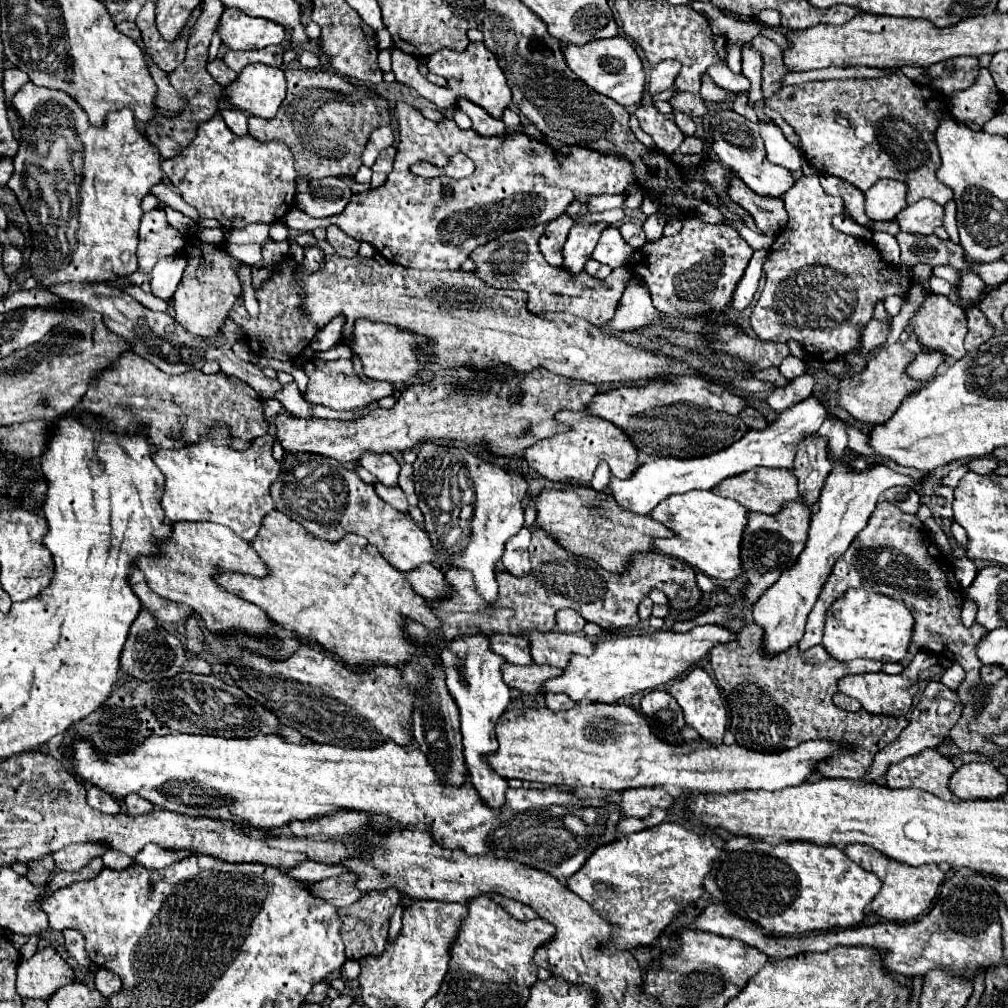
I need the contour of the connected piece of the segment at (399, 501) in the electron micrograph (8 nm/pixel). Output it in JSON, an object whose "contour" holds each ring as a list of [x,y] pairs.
{"contour":[[[377,482],[377,484],[375,484],[375,490],[377,490],[377,494],[379,494],[387,504],[391,504],[393,508],[397,508],[401,514],[407,514],[409,504],[407,504],[407,500],[405,500],[405,496],[403,496],[403,490],[401,490],[399,486],[391,488],[391,486],[383,486],[381,482]]]}

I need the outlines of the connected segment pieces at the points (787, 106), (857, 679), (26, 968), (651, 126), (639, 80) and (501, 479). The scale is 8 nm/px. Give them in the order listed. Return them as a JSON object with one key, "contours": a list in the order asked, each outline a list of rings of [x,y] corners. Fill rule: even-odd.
{"contours":[[[[895,72],[885,78],[877,80],[823,80],[823,82],[805,82],[797,86],[783,86],[773,96],[763,100],[761,108],[755,108],[757,118],[765,124],[775,124],[765,110],[773,110],[783,116],[783,120],[793,128],[793,132],[799,136],[801,150],[809,164],[819,174],[837,176],[841,180],[851,182],[859,190],[871,188],[879,178],[891,178],[907,184],[907,202],[915,204],[921,198],[929,198],[941,206],[945,206],[949,200],[953,200],[951,188],[947,188],[943,182],[935,178],[937,168],[941,166],[939,150],[933,138],[935,128],[939,126],[941,114],[949,112],[945,98],[937,94],[933,88],[919,86],[913,80],[909,80],[903,72]],[[837,116],[843,116],[849,120],[849,126],[837,124]]],[[[911,666],[905,668],[905,672],[897,676],[889,676],[885,672],[879,674],[859,674],[859,676],[845,676],[839,680],[839,692],[855,698],[861,702],[861,706],[871,712],[871,714],[885,714],[885,716],[905,716],[911,710],[913,696],[917,694],[919,684],[917,684],[917,674],[913,672]]],[[[53,946],[37,950],[33,958],[21,960],[17,966],[17,992],[23,998],[47,1000],[55,988],[71,980],[73,970]]],[[[653,104],[639,106],[633,114],[639,120],[641,130],[647,132],[655,140],[657,150],[661,154],[671,156],[671,152],[675,152],[679,148],[681,140],[685,138],[683,132],[679,132],[677,124],[673,120],[669,120],[667,116],[663,116]]],[[[615,36],[615,38],[591,40],[589,44],[583,46],[567,44],[563,46],[563,56],[567,66],[595,92],[613,98],[621,106],[633,106],[641,102],[645,88],[645,68],[627,38]]],[[[421,444],[417,452],[415,492],[425,516],[425,530],[443,568],[463,568],[473,574],[477,594],[487,602],[497,600],[497,562],[505,542],[523,528],[523,498],[527,482],[517,472],[507,472],[475,458],[465,446]]]]}

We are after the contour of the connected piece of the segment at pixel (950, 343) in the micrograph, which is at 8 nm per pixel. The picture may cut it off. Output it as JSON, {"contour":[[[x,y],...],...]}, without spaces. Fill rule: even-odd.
{"contour":[[[927,292],[921,308],[909,320],[909,328],[911,338],[915,338],[923,348],[943,348],[955,360],[965,354],[966,315],[961,308],[951,304],[947,296]]]}

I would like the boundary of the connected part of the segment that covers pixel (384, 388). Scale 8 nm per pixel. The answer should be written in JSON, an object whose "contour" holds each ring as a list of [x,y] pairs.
{"contour":[[[309,360],[305,366],[305,372],[309,374],[309,384],[305,390],[305,400],[313,404],[323,404],[333,410],[355,410],[361,406],[367,406],[373,400],[379,400],[383,396],[393,394],[393,384],[389,382],[375,382],[375,380],[361,380],[355,370],[351,360]]]}

